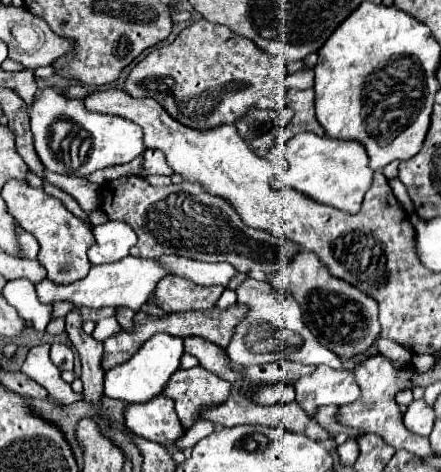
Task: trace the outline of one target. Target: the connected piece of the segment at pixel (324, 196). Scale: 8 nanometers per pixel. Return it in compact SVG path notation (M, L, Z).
M300 132L286 142L288 170L274 176L272 186L290 186L312 200L338 208L348 214L356 214L364 202L364 194L372 186L374 170L368 166L366 148L354 140L334 140L330 136L316 136L314 132Z

